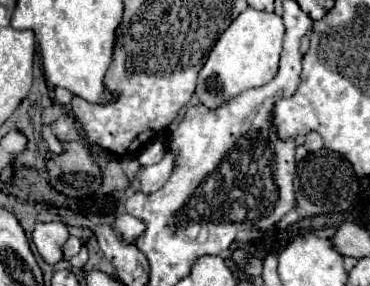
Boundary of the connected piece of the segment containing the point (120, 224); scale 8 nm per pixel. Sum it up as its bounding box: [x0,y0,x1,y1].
[114,213,144,243]

